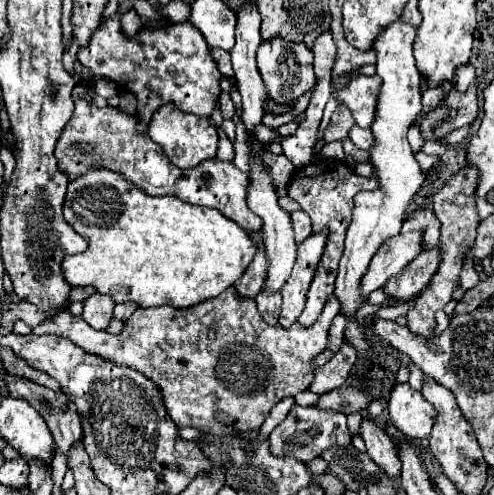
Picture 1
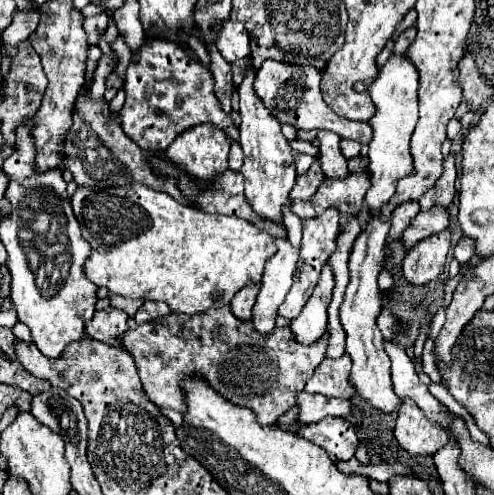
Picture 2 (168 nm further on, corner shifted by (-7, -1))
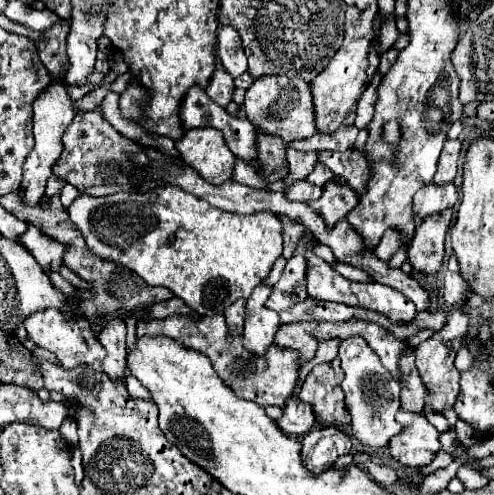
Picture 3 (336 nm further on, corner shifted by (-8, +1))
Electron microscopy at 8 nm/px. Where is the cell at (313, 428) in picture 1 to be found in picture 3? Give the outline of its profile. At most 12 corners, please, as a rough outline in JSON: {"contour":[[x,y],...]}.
{"contour":[[316,428],[302,438],[300,458],[312,476],[350,454],[338,428]]}

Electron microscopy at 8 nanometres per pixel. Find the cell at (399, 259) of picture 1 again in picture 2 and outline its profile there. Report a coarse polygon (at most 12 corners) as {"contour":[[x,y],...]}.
{"contour":[[447,210],[419,212],[403,232],[411,250],[449,226]]}

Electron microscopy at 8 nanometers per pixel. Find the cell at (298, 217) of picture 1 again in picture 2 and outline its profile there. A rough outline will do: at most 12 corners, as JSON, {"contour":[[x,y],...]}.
{"contour":[[291,202],[291,212],[303,220],[317,216],[309,202]]}

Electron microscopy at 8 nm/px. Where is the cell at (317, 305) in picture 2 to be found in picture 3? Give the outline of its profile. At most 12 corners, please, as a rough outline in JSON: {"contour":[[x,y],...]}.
{"contour":[[318,322],[280,326],[274,346],[300,354],[300,366],[314,358],[318,342],[308,336]]}

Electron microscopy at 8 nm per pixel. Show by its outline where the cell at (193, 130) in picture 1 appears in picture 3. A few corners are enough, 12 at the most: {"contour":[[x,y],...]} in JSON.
{"contour":[[214,128],[186,130],[176,150],[206,182],[232,180],[236,158]]}

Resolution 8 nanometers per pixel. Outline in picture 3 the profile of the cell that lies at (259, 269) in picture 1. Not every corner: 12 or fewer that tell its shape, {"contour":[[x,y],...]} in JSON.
{"contour":[[244,300],[224,310],[232,336],[244,326]]}

